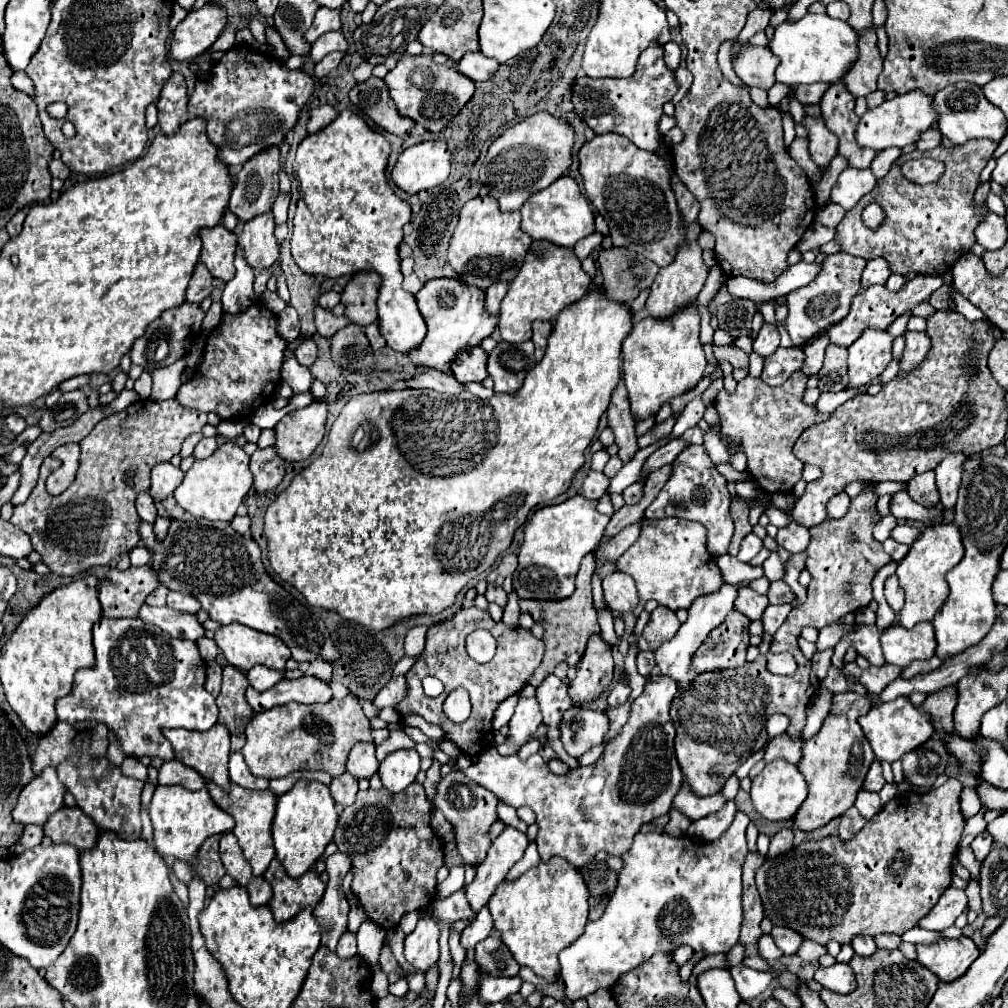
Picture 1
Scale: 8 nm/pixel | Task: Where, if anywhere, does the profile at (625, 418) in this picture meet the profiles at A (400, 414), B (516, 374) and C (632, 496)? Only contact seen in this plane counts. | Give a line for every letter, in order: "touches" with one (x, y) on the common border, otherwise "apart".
A: touches (612, 392)
B: apart
C: apart

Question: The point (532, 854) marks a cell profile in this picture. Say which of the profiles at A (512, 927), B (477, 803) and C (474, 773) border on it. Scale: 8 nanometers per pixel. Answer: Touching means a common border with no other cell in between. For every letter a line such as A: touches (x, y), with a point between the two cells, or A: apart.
A: touches (521, 874)
B: apart
C: touches (538, 850)

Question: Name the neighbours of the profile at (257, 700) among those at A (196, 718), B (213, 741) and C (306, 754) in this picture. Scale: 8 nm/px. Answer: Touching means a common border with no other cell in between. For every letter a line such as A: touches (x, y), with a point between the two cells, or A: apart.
A: apart
B: apart
C: touches (296, 702)

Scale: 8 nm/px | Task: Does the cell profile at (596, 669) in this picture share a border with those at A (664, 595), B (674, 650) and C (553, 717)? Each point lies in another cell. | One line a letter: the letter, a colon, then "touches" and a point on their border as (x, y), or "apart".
A: apart
B: apart
C: touches (568, 695)

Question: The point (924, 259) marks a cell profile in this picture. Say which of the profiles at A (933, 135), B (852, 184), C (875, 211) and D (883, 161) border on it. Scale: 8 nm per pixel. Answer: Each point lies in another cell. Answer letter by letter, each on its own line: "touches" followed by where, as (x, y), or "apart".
A: touches (930, 149)
B: touches (862, 197)
C: touches (882, 210)
D: touches (890, 167)

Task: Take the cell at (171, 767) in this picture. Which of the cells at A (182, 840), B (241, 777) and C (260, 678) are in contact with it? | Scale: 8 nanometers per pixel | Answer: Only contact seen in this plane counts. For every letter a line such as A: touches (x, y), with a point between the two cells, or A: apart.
A: touches (182, 786)
B: apart
C: apart

